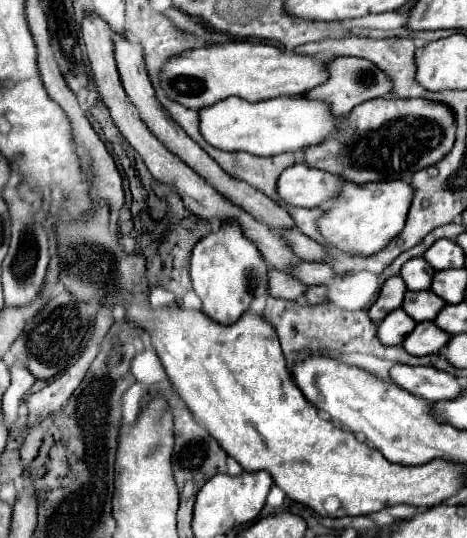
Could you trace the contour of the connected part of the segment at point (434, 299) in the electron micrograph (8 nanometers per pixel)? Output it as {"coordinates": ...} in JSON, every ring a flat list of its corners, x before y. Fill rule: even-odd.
{"coordinates":[[423,290,423,292,405,292,405,300,403,300,403,310,415,320,415,322,425,322,425,320,433,320,439,310,443,308,443,300,433,294,431,290]]}

